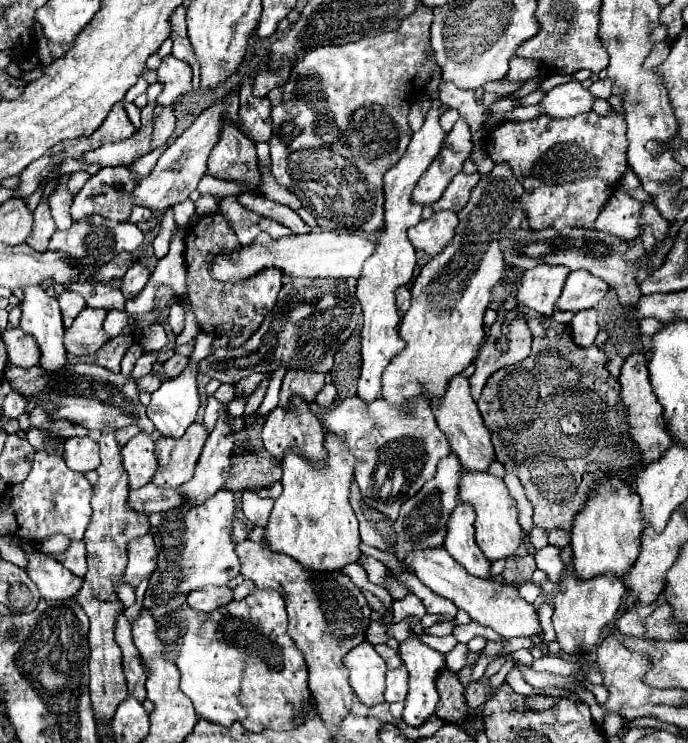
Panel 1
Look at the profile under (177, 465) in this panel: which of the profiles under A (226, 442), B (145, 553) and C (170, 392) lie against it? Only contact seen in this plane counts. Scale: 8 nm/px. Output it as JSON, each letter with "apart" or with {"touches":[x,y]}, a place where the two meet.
{"A":{"touches":[195,464]},"B":"apart","C":{"touches":[175,437]}}

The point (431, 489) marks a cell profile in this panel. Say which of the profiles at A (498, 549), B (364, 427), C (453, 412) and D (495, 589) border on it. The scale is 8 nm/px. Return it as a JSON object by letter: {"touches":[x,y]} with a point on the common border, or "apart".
{"A":{"touches":[458,486]},"B":{"touches":[422,487]},"C":{"touches":[459,459]},"D":{"touches":[419,549]}}

